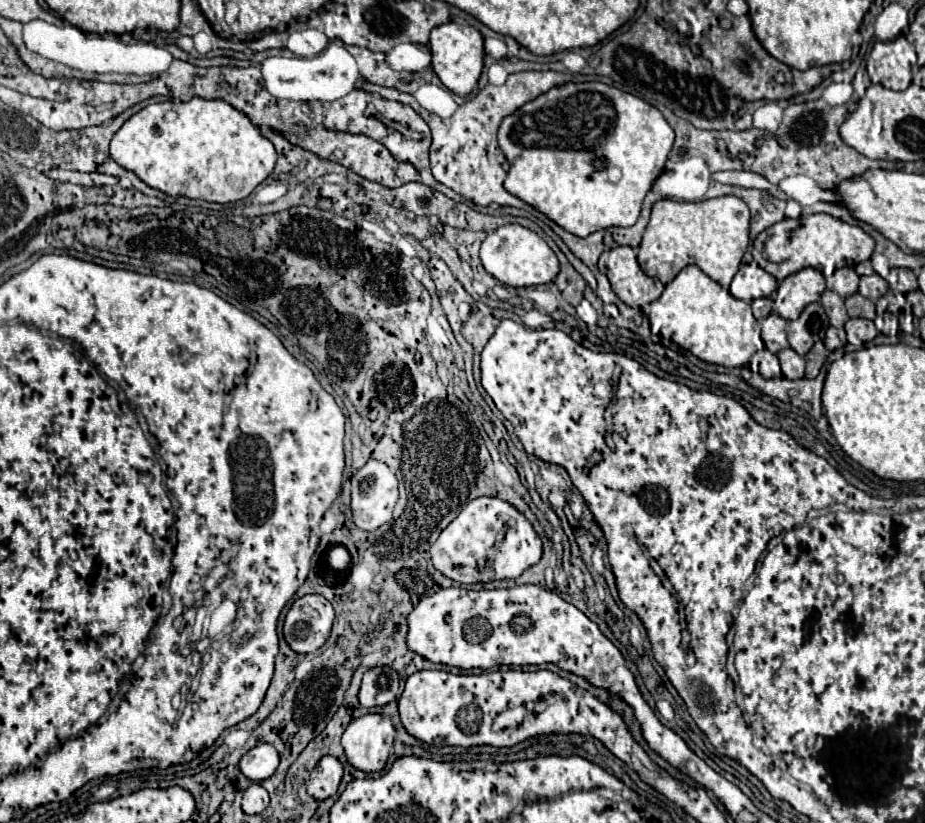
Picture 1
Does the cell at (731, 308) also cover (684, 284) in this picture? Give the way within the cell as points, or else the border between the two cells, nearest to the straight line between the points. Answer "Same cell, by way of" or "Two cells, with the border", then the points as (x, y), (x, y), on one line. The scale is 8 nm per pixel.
Same cell, by way of (706, 299)

